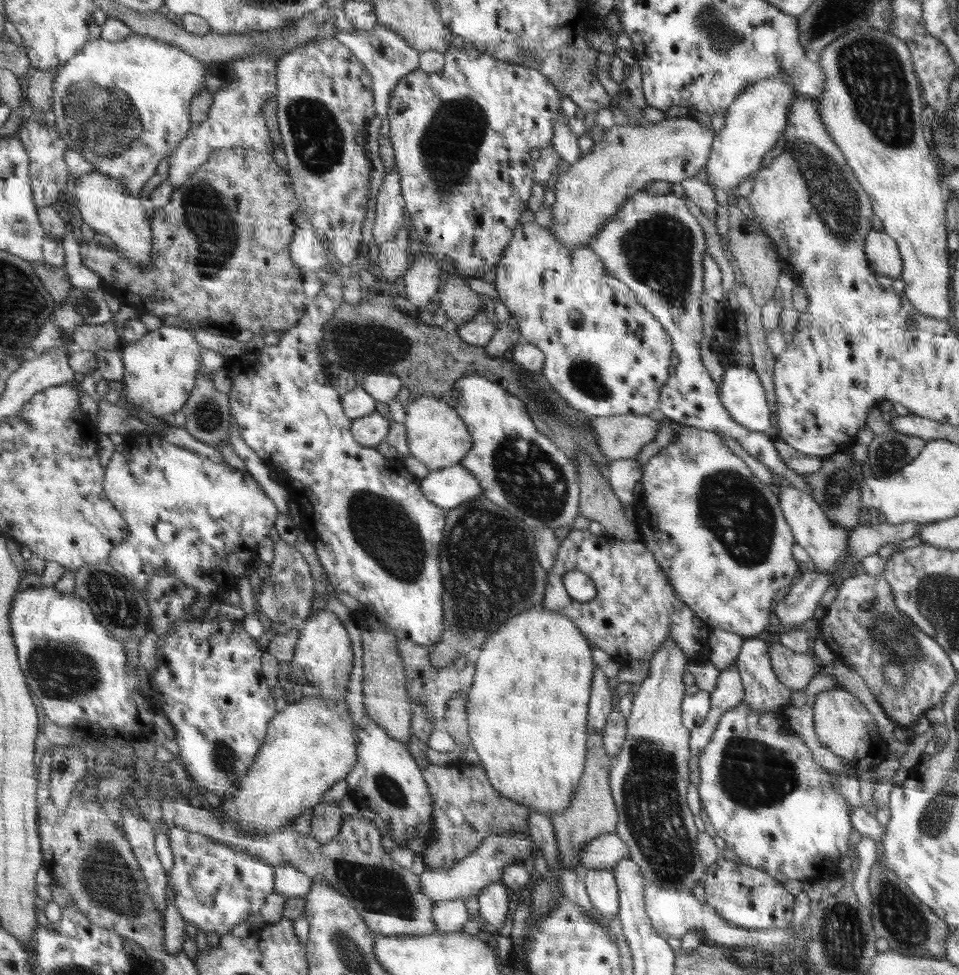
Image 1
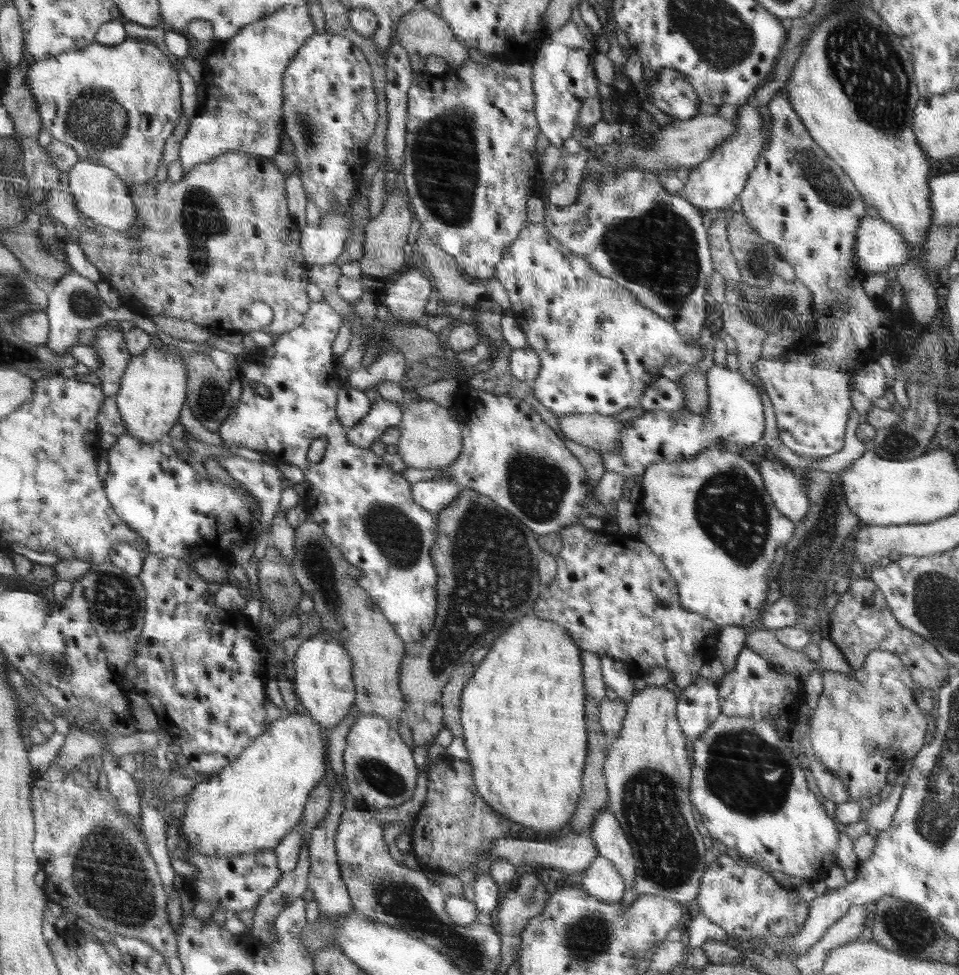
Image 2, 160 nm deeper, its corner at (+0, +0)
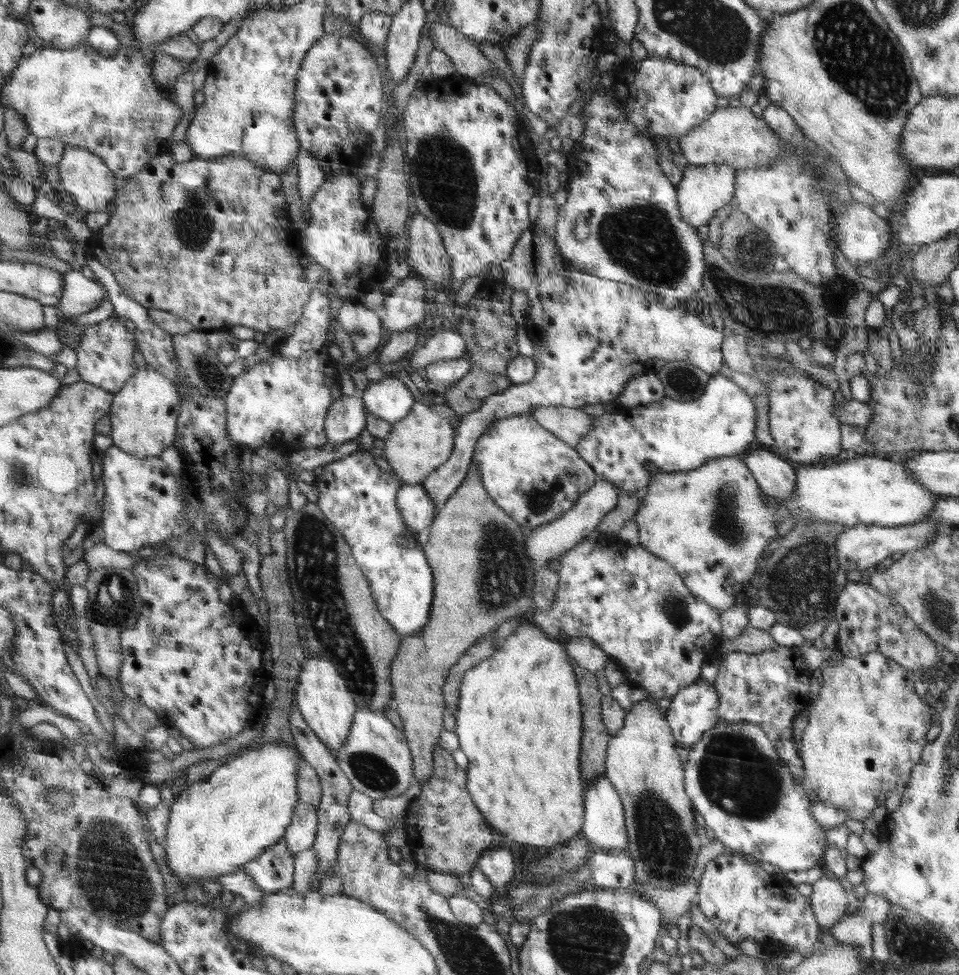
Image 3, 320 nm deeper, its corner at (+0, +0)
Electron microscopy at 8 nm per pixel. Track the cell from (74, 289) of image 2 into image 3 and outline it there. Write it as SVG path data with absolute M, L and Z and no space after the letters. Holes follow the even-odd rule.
M72 270L66 275L65 296L58 309L64 323L76 323L79 314L90 312L100 306L107 297L107 288L96 278L90 279L82 274L82 270Z

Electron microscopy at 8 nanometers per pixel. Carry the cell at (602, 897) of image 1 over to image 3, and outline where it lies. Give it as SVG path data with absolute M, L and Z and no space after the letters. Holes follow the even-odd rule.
M629 848L596 850L588 860L596 889L623 889L635 883Z

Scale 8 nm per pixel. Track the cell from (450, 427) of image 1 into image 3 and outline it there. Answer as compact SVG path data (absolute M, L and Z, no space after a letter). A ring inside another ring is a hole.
M428 401L416 402L401 421L391 423L391 431L383 440L382 454L396 477L405 484L418 484L449 460L456 445L452 440L455 440L452 426L444 424L440 416L428 408Z

